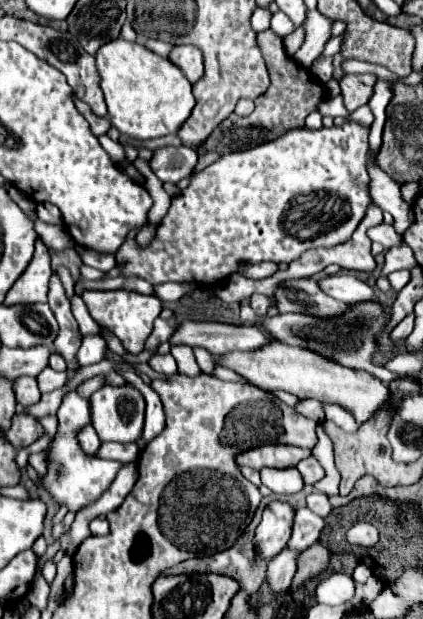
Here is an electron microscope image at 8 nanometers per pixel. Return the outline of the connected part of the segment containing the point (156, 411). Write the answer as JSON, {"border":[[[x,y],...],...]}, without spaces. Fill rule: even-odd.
{"border":[[[116,369],[116,373],[120,373],[128,383],[132,383],[146,399],[146,425],[142,431],[142,437],[136,441],[138,449],[142,451],[162,429],[164,429],[164,411],[162,411],[162,403],[158,394],[150,389],[150,386],[144,383],[141,377],[138,377],[134,371],[122,371]]]}

